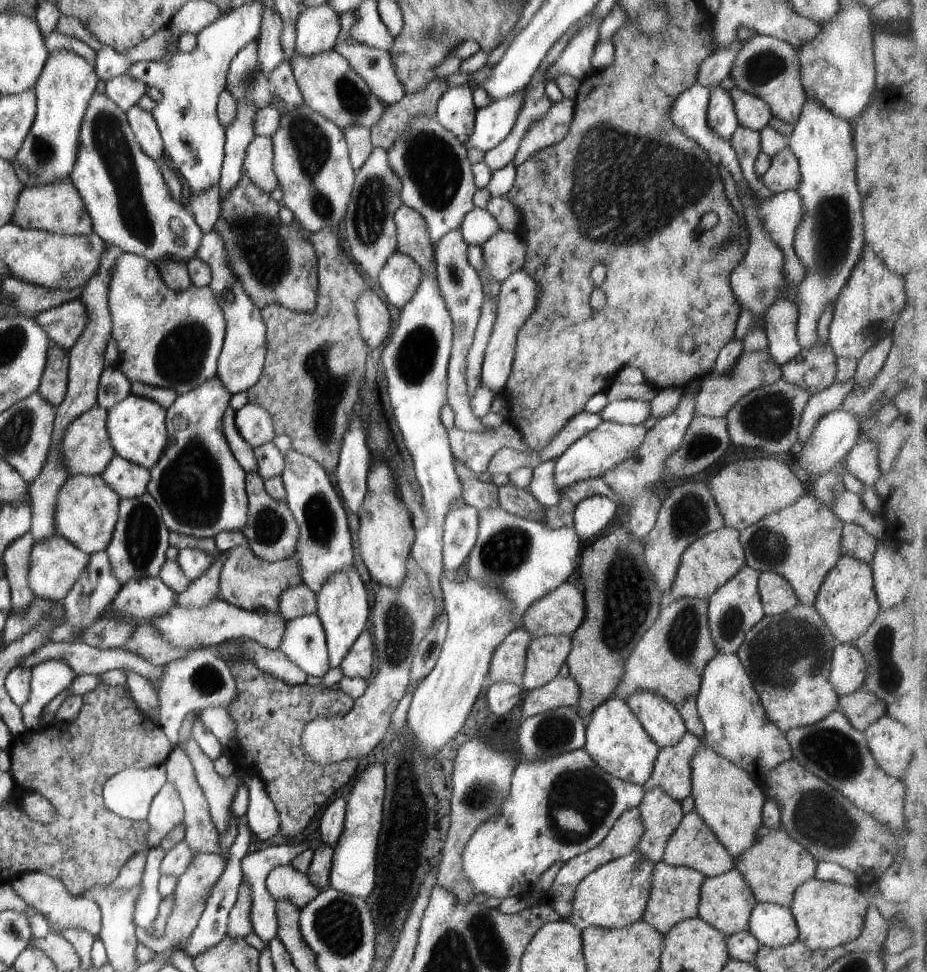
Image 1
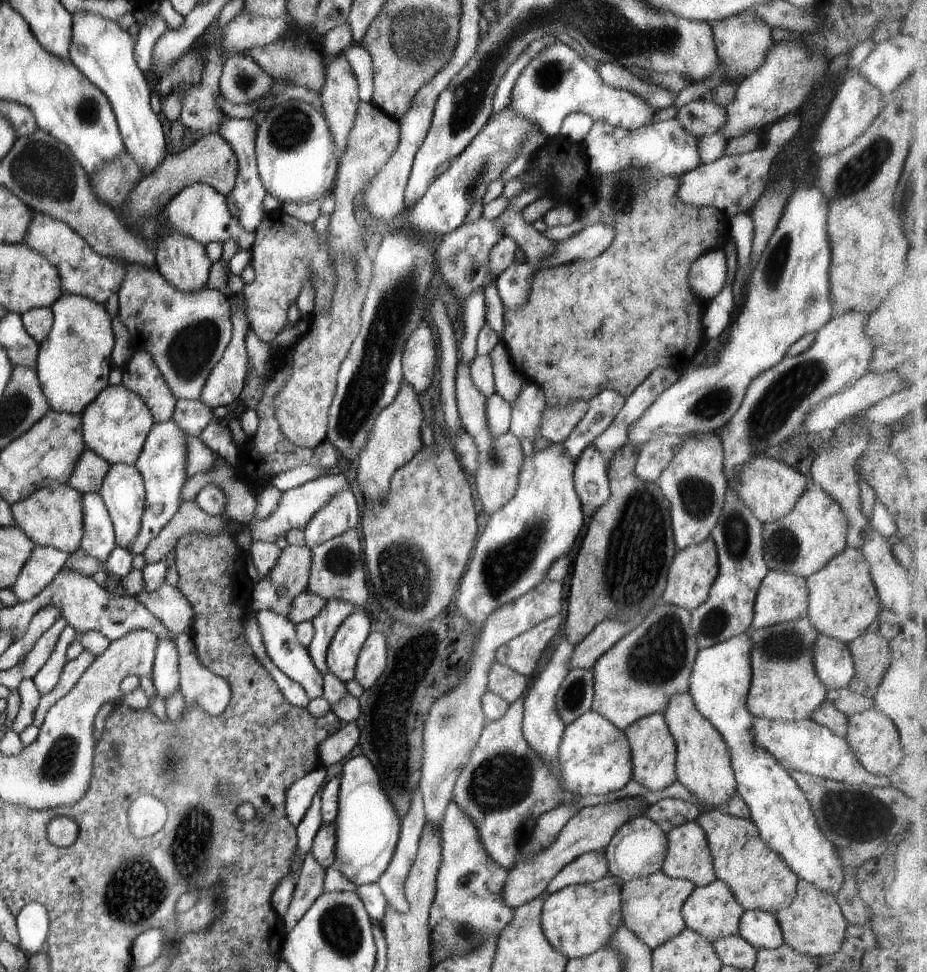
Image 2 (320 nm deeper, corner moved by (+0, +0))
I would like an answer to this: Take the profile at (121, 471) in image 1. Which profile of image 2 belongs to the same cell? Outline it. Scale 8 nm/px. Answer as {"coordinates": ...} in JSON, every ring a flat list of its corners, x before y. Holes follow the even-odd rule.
{"coordinates":[[84,449,74,465,67,484,82,494,98,493,110,465,99,454,90,449]]}

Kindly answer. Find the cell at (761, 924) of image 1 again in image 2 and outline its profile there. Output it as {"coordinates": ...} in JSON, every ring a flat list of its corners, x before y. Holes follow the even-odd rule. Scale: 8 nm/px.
{"coordinates":[[744,911,739,920,738,935,757,949,776,949,784,944,775,915,764,911]]}

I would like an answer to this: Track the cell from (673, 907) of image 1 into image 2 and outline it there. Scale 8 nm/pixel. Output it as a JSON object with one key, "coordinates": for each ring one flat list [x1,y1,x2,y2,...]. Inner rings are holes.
{"coordinates":[[662,870,647,877,626,881,621,888,621,920,652,952,687,927,681,908,695,887,693,882,670,878]]}

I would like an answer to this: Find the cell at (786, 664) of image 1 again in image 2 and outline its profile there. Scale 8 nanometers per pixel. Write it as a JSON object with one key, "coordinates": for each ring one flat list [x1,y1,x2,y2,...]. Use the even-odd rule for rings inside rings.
{"coordinates":[[808,617,751,632,752,682,746,706,754,717,773,721,803,721,819,708,829,691,816,676,813,648,819,632]]}

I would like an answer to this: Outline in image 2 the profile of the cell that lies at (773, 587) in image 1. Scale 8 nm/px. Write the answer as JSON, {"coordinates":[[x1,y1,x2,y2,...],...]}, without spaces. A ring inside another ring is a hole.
{"coordinates":[[769,569,754,599,750,628,763,629,808,616,809,590,804,577]]}

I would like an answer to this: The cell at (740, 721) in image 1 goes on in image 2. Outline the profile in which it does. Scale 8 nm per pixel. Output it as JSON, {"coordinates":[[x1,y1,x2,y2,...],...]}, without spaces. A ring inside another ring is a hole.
{"coordinates":[[748,628,736,637,698,649,688,692,694,706,724,739,736,777,737,793,748,805,749,818,756,825,764,844,780,855,798,880,837,898,845,883,845,872,837,850,822,834,808,799,788,771,753,742,751,724,754,716,746,706,752,682,751,632,752,628]]}

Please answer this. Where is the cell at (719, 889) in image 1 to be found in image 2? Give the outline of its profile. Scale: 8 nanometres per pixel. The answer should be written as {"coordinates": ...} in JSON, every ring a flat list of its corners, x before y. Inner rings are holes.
{"coordinates":[[716,880,706,886,695,887,682,905,681,915,689,929,695,930,713,943,719,938,738,935,739,920,744,911,728,886,722,881]]}

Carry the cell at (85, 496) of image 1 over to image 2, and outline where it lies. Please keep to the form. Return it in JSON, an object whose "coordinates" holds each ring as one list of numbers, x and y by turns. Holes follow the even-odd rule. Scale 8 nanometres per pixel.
{"coordinates":[[52,483,10,505,15,525,36,545,53,546,71,555,80,550,84,524,82,493,68,484]]}

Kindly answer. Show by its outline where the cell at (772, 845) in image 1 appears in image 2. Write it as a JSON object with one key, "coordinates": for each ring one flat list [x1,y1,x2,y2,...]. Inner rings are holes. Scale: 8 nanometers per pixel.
{"coordinates":[[710,809,702,810,695,821,706,835,717,880,728,886,745,911,757,910,775,915,790,906,796,894,798,877,779,854,764,844,750,818,736,818,720,809]]}

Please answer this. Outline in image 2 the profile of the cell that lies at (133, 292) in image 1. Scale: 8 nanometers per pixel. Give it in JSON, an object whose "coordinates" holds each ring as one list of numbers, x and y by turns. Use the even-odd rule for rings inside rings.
{"coordinates":[[124,264,117,314,128,329,131,343,137,349,149,352,177,399,198,401,206,378,223,357,232,338,229,298,218,289,183,293,164,280,154,267]]}

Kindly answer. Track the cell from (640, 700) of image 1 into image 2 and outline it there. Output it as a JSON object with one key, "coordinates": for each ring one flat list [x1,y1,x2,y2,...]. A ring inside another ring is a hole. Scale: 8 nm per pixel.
{"coordinates":[[654,713,633,722,625,733,630,747,633,779,638,784,656,792,668,788,677,780,677,746,662,713]]}

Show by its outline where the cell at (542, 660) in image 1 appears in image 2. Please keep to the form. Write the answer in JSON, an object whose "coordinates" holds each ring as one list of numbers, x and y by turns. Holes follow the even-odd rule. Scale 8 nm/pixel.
{"coordinates":[[556,615,519,634,495,650,495,661,533,680,533,670,552,638,562,629,562,618]]}

